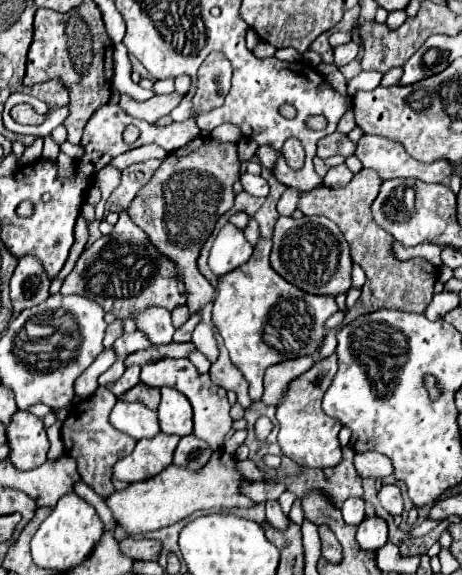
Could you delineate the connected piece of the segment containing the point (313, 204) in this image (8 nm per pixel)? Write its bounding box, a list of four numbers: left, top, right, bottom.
[297,168,437,324]

